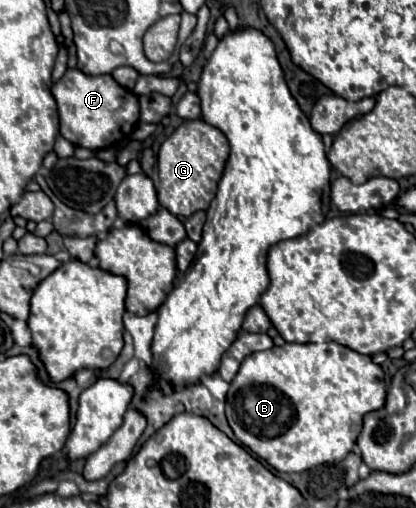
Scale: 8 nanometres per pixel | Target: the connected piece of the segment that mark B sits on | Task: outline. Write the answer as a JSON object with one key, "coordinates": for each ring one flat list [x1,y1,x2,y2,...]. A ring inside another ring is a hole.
{"coordinates":[[337,342,285,344,285,346,273,346,273,348,263,350,263,352,253,352,241,362,241,368,239,368,237,376,231,380,231,386,227,392,227,420,229,420,229,426,231,426,233,434,237,436,237,440,243,446,247,446,251,452,255,452,259,458,267,460,267,464,271,464,275,470,279,470,279,472,305,472,305,470,311,470,319,464,341,462,353,450,353,444,363,428,363,416,367,412,379,410,383,404,385,404,385,374,381,370,381,366,371,360,371,356,363,356,347,346,337,344]]}

